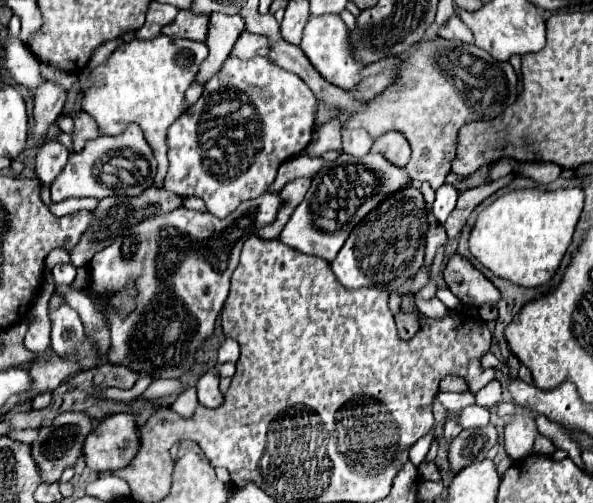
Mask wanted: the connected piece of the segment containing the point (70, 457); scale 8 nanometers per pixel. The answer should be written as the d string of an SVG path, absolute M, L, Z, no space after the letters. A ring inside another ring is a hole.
M63 412L53 418L51 426L39 428L39 436L31 444L31 452L35 462L39 464L43 482L57 482L65 468L75 466L79 456L83 456L85 438L91 434L93 428L95 428L95 420L85 412Z

